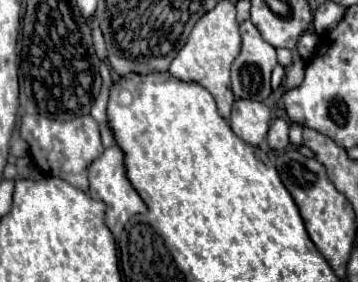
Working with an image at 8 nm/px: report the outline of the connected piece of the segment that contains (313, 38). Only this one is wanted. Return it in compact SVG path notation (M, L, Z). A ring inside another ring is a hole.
M313 31L303 33L301 39L299 39L299 43L297 43L299 55L301 55L303 59L311 59L311 57L315 55L315 51L317 51L317 41L319 41L317 33L313 33Z

